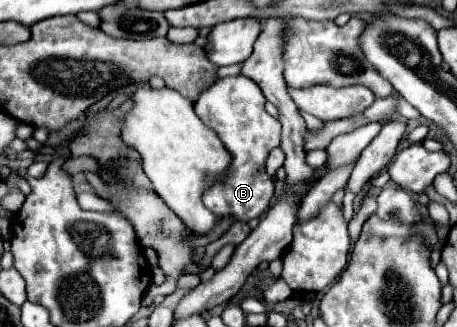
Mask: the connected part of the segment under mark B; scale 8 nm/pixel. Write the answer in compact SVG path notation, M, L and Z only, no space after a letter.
M245 75L217 79L199 95L195 113L219 135L225 149L231 153L231 165L225 171L225 179L203 193L205 207L217 217L233 217L243 223L263 215L269 209L275 191L273 179L265 173L265 159L281 141L281 123L265 111L261 89Z

